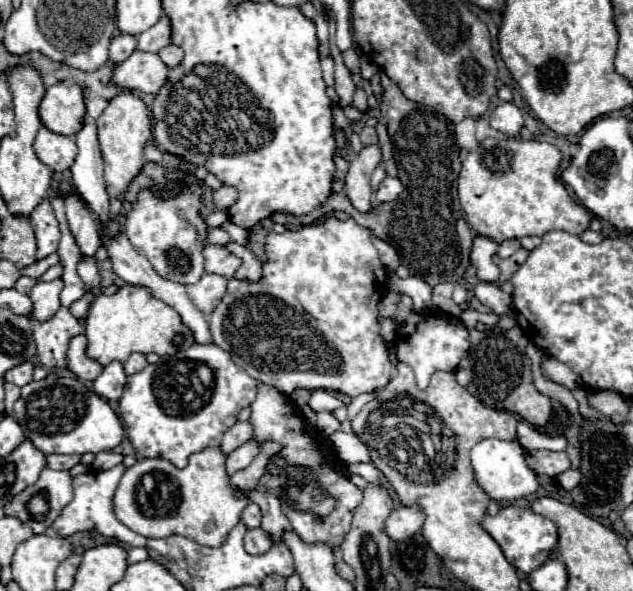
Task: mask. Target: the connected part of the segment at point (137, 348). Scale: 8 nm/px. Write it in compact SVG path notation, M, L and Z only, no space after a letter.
M121 286L113 296L99 294L89 308L85 318L85 336L87 336L87 356L97 360L99 364L109 364L113 360L125 362L129 354L149 354L155 352L159 356L181 352L189 348L195 340L189 328L183 328L179 314L161 300L155 300L143 286Z

